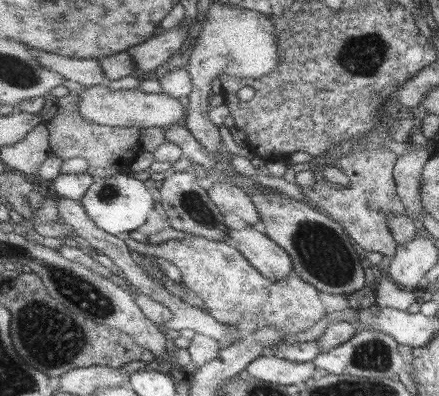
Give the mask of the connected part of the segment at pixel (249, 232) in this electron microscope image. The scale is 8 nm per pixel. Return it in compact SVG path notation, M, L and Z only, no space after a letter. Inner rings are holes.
M250 225L241 230L230 230L229 236L238 242L239 250L262 276L272 282L282 282L294 275L291 255L272 241L263 228Z

